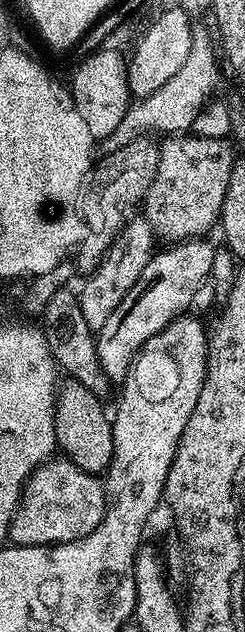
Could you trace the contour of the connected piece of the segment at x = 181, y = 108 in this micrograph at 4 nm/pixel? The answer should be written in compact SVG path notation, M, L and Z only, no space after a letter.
M200 24L193 25L190 52L187 53L182 68L178 68L178 72L174 72L174 76L170 76L170 80L166 80L166 84L158 88L158 92L137 97L129 105L126 116L122 116L122 124L118 124L118 128L114 128L110 136L102 139L103 153L113 154L126 148L126 144L130 144L135 138L152 132L148 130L157 130L160 136L175 136L191 131L198 112L204 103L215 95L212 93L215 92L216 81L220 78L219 65L221 66L218 61L218 50L209 27L207 30Z

